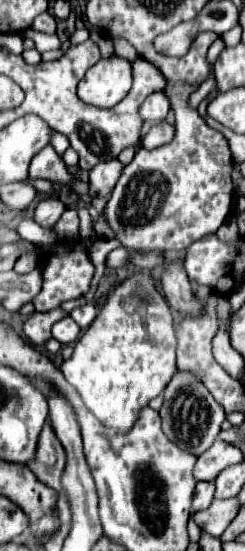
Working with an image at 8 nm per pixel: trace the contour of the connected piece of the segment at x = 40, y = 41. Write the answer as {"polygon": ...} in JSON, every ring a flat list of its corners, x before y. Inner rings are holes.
{"polygon":[[25,29,25,35,31,37,31,39,35,41,35,49,37,49,39,53,43,53,43,51,51,51,51,49,59,49,59,45,61,45,61,41,59,41,57,35,35,33,33,29]]}

